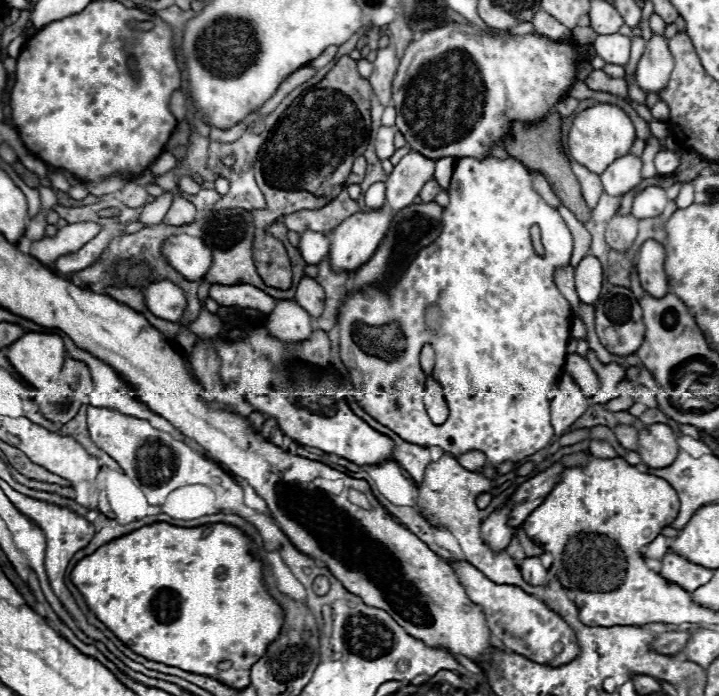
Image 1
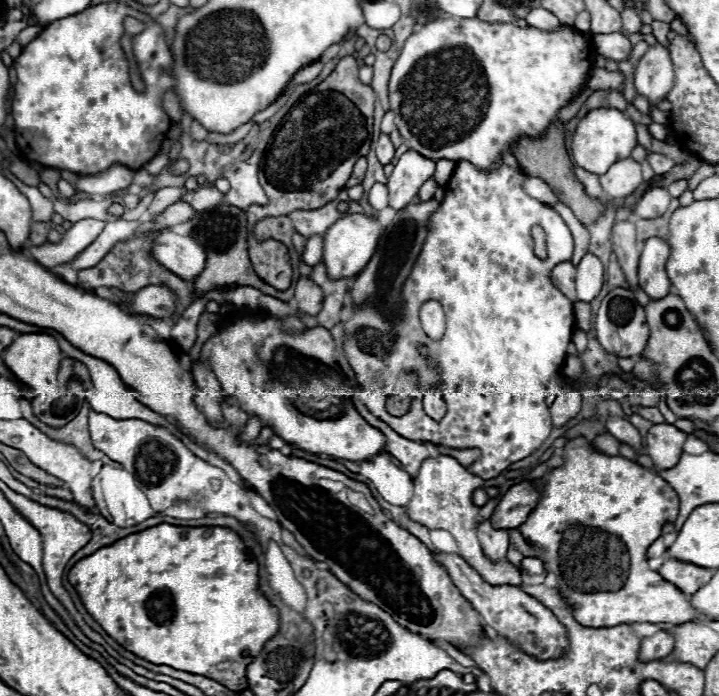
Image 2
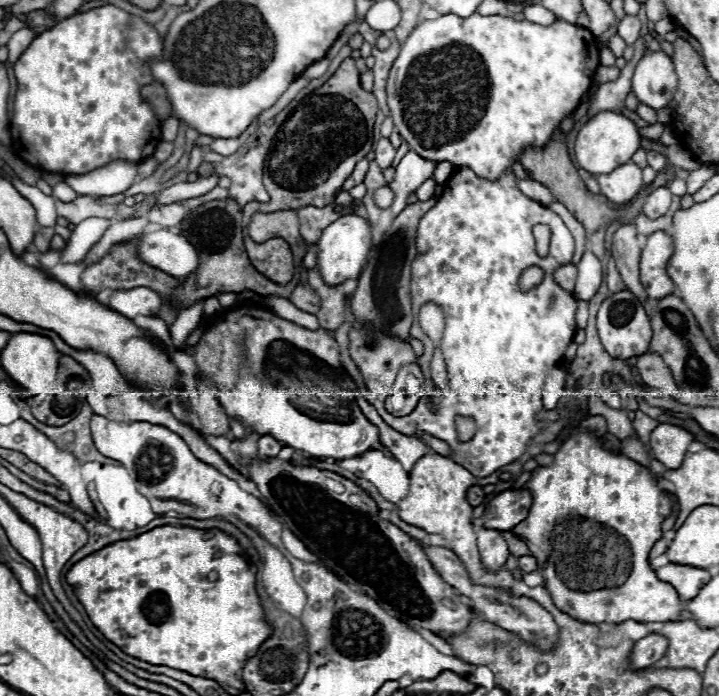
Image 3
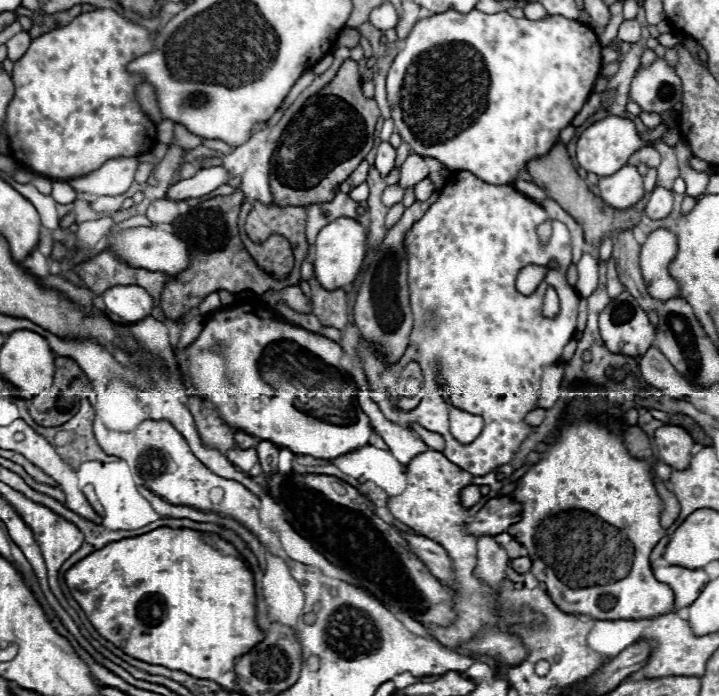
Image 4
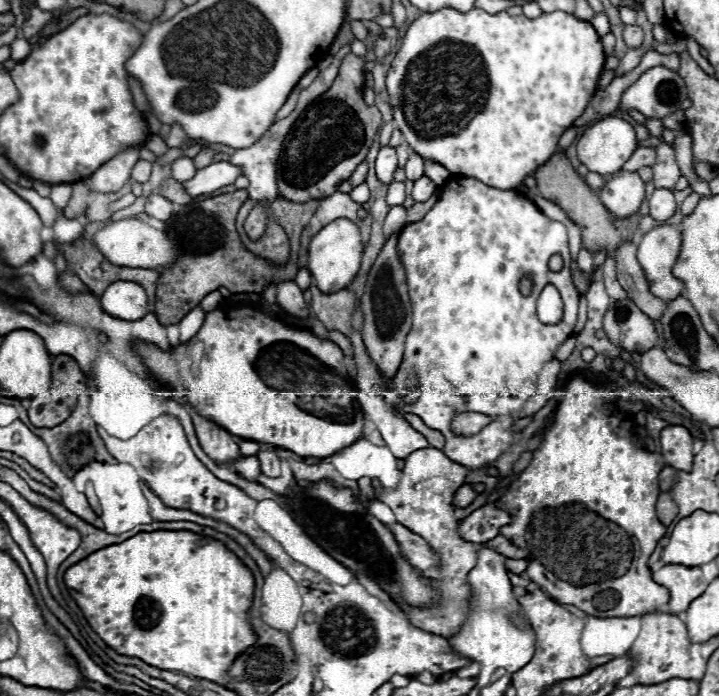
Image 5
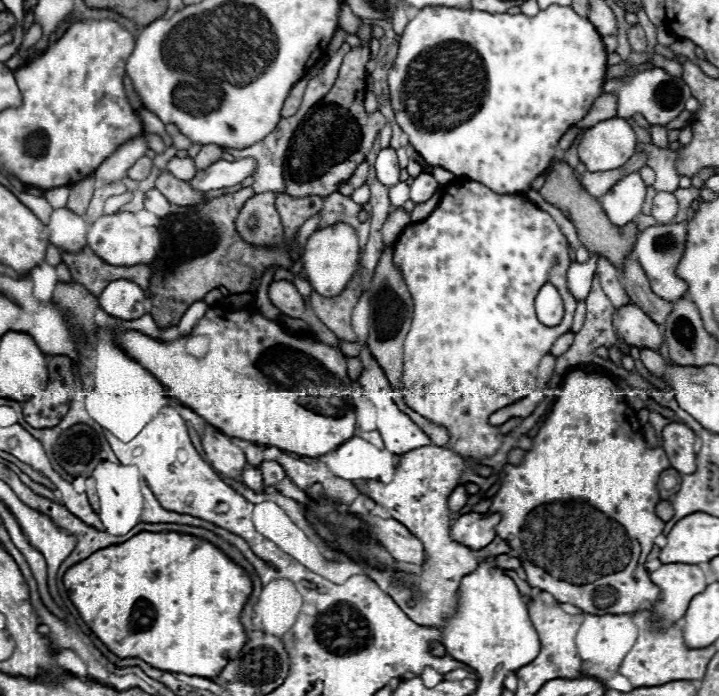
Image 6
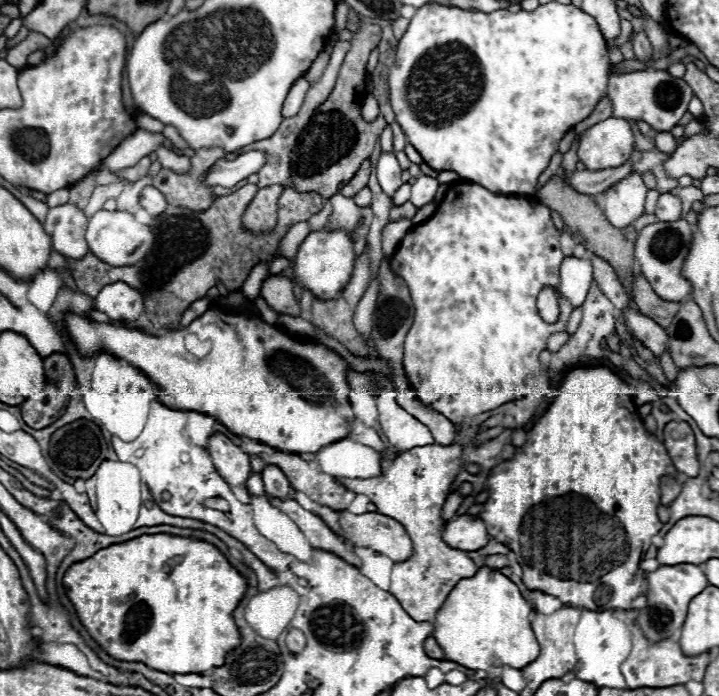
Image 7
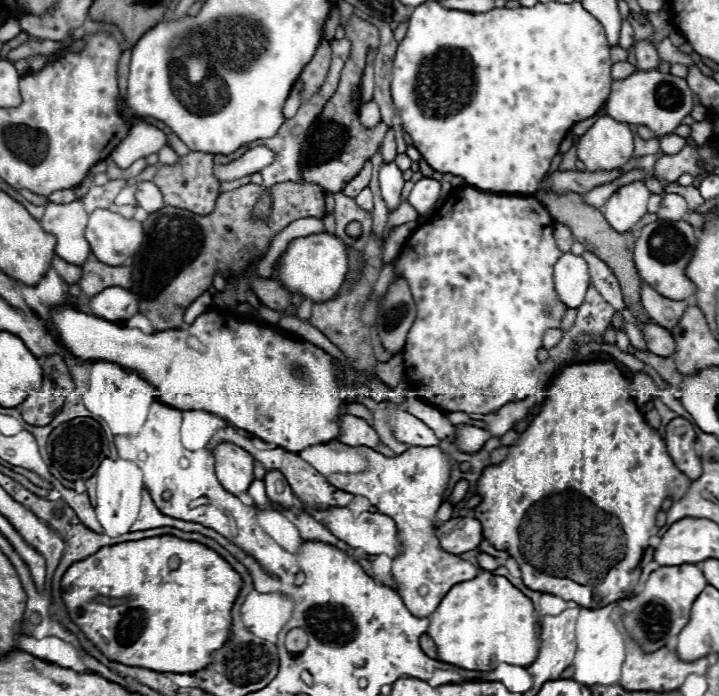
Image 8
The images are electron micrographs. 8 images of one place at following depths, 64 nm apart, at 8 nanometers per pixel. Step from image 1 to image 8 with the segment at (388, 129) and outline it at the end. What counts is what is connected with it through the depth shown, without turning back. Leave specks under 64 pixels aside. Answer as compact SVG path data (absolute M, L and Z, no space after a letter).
M382 162L380 188L382 188L382 196L384 196L390 212L400 206L402 186L404 186L404 178L402 178L402 170L396 166L396 162Z

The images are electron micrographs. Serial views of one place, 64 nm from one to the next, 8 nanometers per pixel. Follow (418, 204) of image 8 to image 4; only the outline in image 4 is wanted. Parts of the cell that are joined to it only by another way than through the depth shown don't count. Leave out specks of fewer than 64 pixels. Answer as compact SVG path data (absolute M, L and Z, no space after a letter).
M426 178L426 180L422 180L422 182L418 182L418 184L414 186L414 192L416 192L416 200L424 202L424 198L430 198L430 196L432 196L434 184Z

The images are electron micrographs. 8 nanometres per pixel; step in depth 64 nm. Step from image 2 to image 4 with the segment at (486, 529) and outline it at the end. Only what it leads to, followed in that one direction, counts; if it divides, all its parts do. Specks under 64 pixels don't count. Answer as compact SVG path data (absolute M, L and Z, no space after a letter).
M480 536L478 538L478 566L476 576L488 582L496 592L506 578L506 566L510 558L506 550L494 540L494 536Z

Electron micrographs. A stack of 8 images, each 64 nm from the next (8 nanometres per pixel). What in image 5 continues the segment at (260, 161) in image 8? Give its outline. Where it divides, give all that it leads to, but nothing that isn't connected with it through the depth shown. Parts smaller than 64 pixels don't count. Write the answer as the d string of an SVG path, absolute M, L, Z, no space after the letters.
M216 162L216 164L210 164L206 168L200 168L196 170L196 176L182 182L184 190L196 198L196 196L202 196L202 194L210 194L222 186L230 186L234 184L234 180L240 176L240 168L228 164L228 162Z

